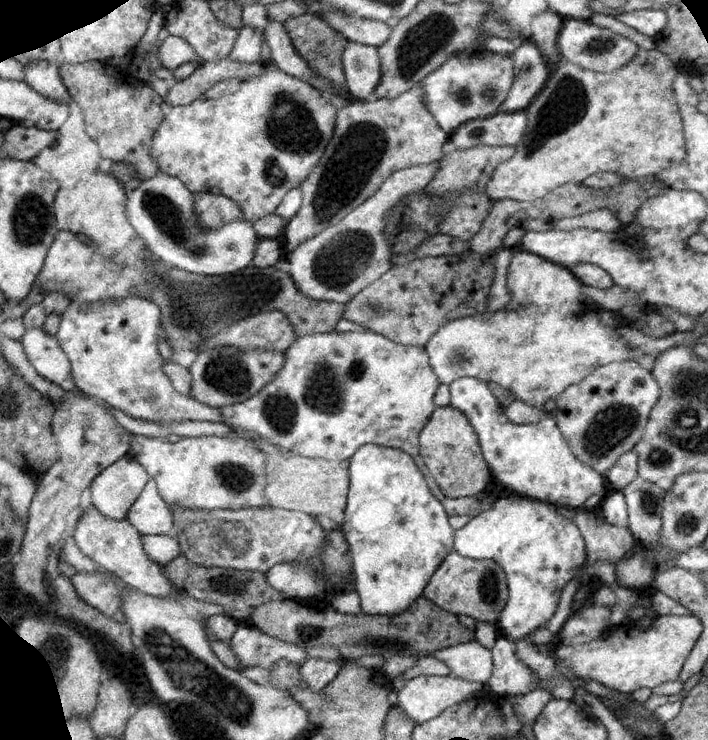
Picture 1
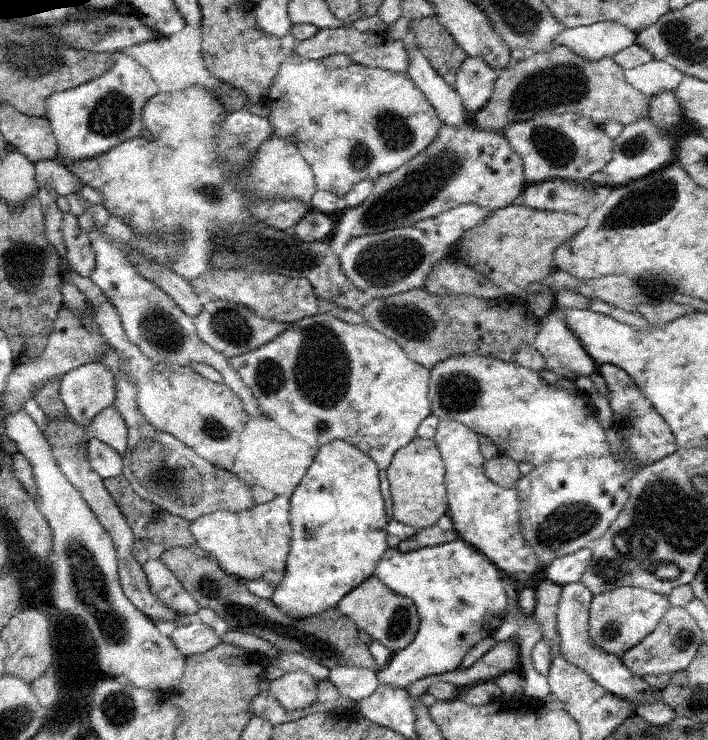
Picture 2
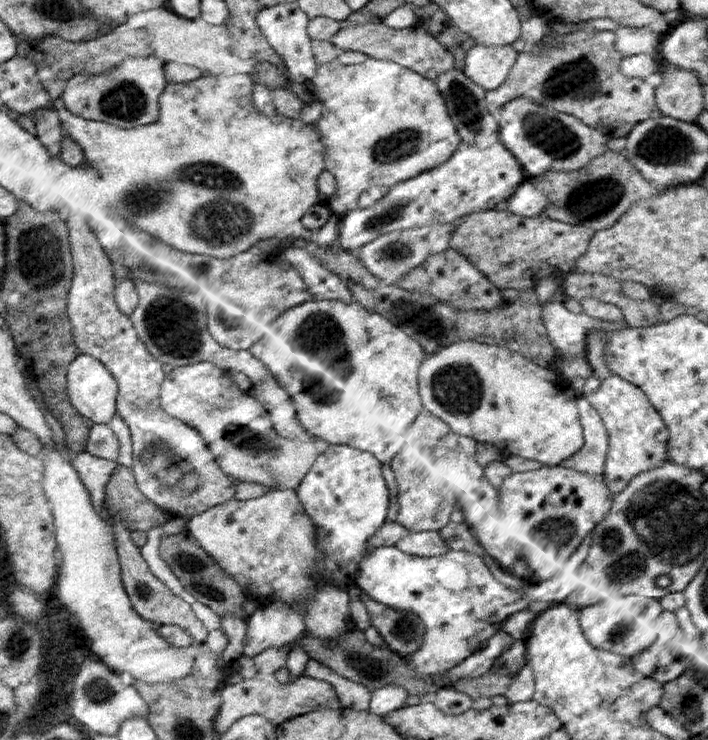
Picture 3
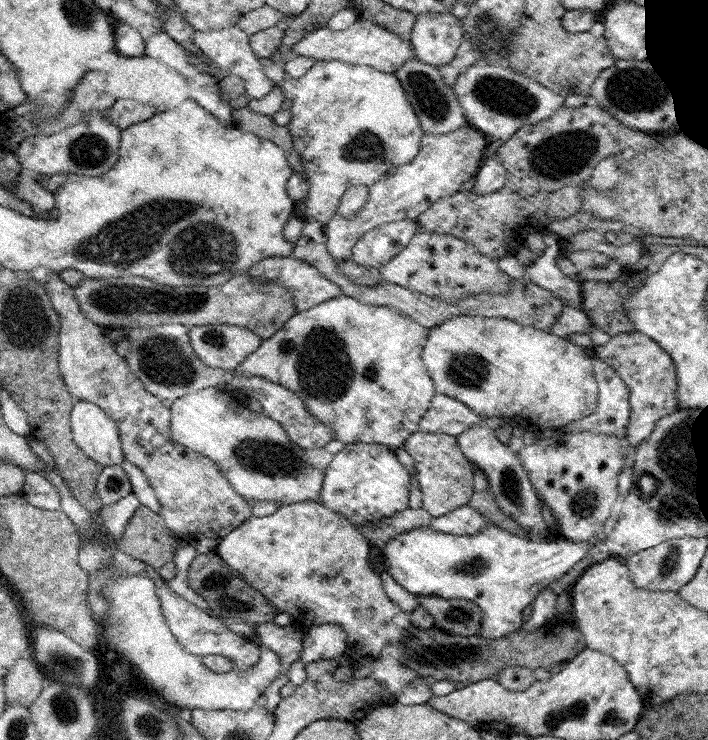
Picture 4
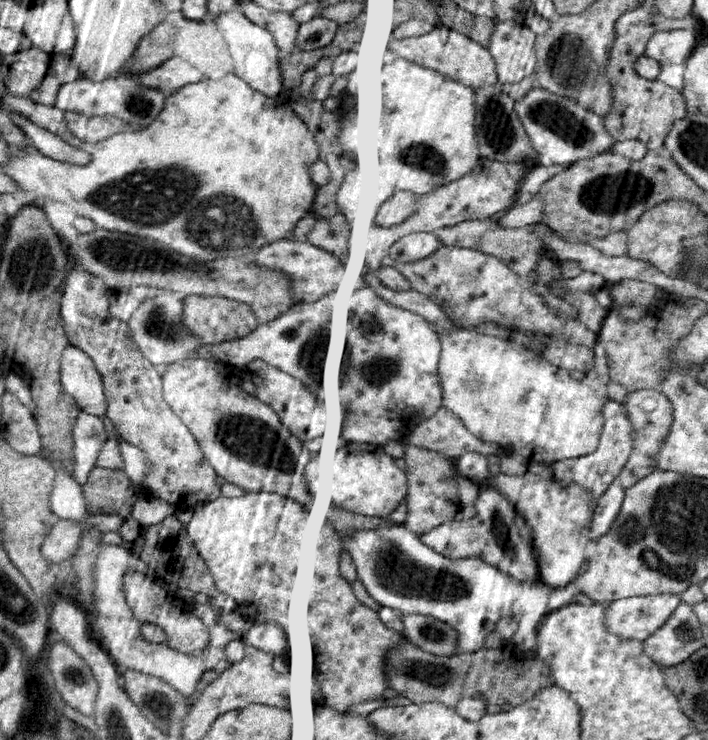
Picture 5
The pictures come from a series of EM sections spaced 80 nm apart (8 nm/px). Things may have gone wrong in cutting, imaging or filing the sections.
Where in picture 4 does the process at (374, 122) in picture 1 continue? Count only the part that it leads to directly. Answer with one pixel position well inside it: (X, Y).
(444, 163)

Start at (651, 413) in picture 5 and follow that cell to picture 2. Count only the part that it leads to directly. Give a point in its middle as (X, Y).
(649, 438)

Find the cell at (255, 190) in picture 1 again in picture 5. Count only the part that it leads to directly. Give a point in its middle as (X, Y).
(418, 128)

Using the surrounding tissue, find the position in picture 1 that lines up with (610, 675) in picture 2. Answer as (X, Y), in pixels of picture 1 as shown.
(706, 556)

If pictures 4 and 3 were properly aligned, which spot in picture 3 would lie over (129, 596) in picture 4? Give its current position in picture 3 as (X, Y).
(96, 554)

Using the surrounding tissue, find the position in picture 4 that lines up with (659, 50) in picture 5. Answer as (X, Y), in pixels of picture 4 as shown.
(581, 0)

